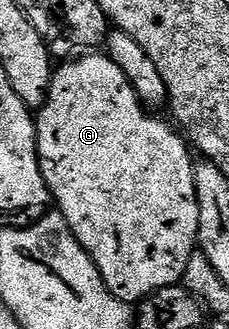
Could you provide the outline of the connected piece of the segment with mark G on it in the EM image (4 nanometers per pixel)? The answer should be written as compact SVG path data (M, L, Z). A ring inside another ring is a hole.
M81 55L76 59L69 60L77 61L69 61L62 69L60 66L54 72L45 104L41 106L35 117L37 158L39 159L41 174L49 188L52 204L61 212L63 219L67 219L67 227L71 227L75 239L87 251L87 255L91 255L107 291L121 301L140 303L144 297L150 297L152 293L178 284L187 271L187 259L191 259L191 255L197 249L199 203L197 202L195 175L193 174L195 168L194 154L191 152L190 142L168 120L166 120L167 122L160 121L157 115L154 115L141 104L139 95L135 95L127 75L123 75L123 71L119 67L115 67L115 63L110 57L107 55Z

